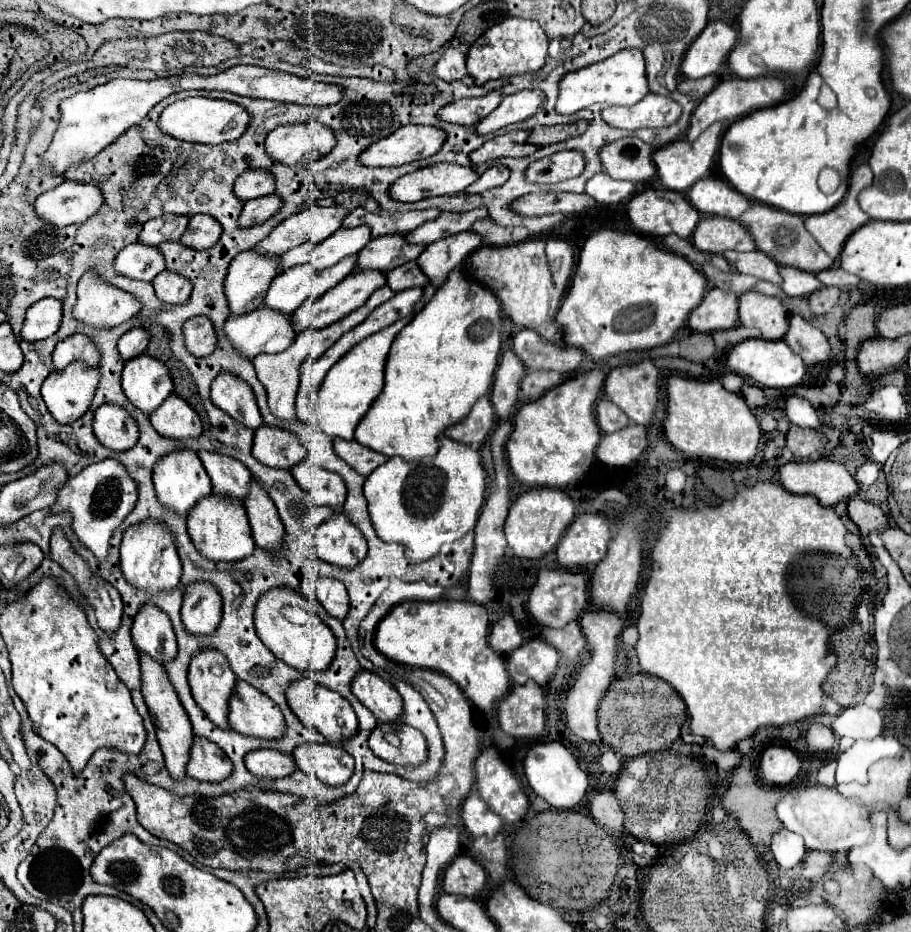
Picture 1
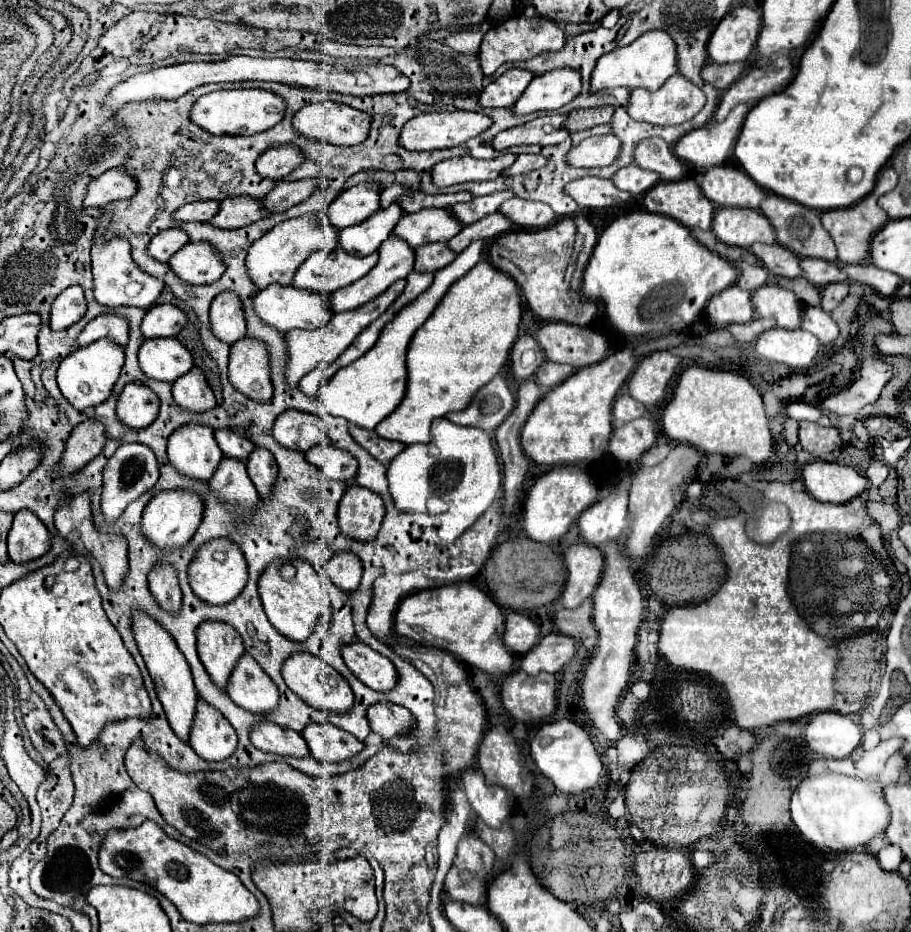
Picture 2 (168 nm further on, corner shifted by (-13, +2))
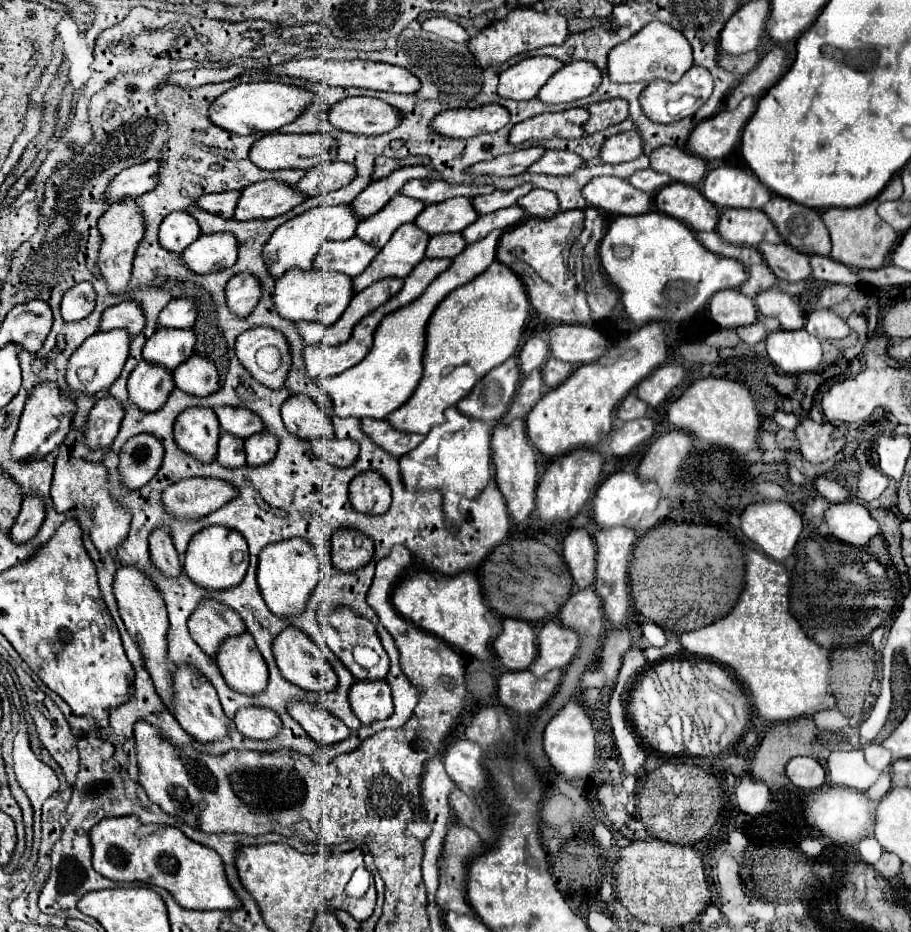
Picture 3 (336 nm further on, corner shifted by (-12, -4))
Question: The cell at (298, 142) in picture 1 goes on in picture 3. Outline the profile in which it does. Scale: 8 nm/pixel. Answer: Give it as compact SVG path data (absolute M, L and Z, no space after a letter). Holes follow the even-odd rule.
M346 98L336 102L326 114L334 130L376 136L398 126L398 112L378 98Z

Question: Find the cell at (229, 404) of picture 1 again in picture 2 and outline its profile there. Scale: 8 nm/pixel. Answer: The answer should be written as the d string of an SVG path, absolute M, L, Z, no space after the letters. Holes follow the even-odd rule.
M243 336L231 344L229 358L229 380L245 396L267 402L273 394L269 350L263 340Z

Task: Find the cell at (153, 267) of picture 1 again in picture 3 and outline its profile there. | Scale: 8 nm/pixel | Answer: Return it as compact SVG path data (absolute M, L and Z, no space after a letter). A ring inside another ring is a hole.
M172 212L172 216L166 216L164 222L160 224L158 236L160 236L160 246L164 250L180 254L200 236L200 228L188 212Z

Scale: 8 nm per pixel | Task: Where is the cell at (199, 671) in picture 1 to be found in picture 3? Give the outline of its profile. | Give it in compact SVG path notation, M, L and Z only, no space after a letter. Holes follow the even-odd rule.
M202 600L198 604L198 608L188 620L188 630L194 642L212 660L216 660L216 654L226 638L246 632L242 618L236 616L234 610L214 600Z

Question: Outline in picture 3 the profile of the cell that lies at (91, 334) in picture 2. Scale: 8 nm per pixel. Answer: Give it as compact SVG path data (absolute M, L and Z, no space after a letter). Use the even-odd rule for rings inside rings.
M124 302L124 304L104 310L98 330L110 332L116 328L124 328L124 330L128 330L130 336L138 336L140 330L144 328L142 308L136 302Z

